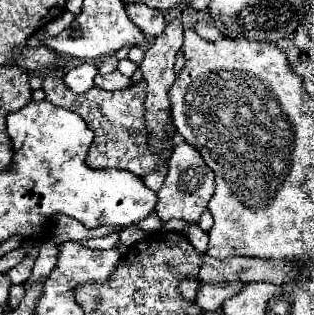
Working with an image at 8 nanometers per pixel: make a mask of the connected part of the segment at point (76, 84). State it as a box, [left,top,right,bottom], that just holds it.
[63,64,97,94]

